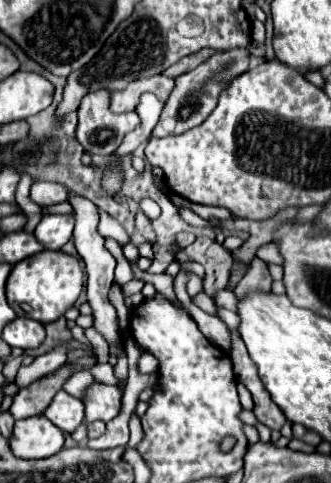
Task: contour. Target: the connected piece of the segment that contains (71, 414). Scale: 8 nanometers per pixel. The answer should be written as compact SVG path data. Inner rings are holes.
M60 390L46 408L44 416L52 420L62 432L74 432L84 420L84 404L68 392Z

